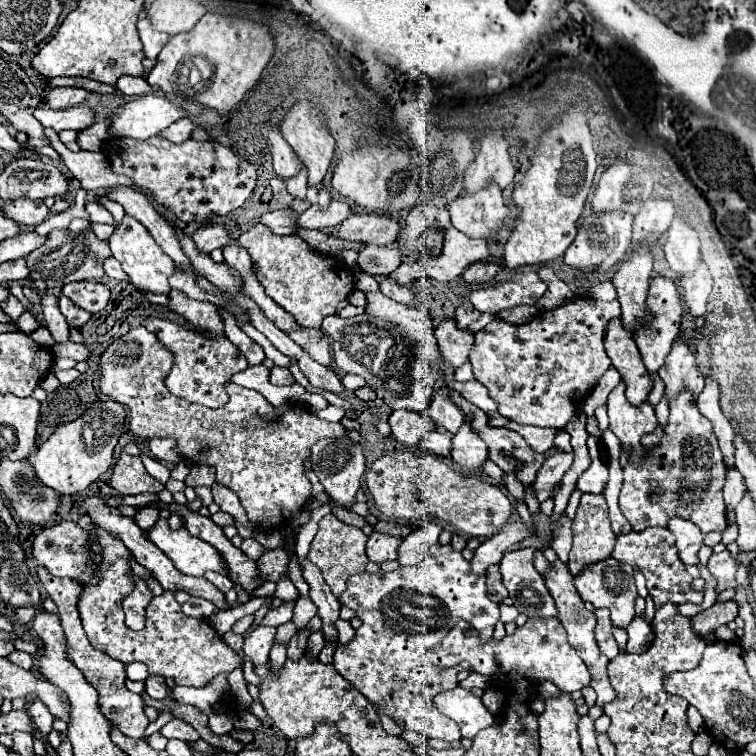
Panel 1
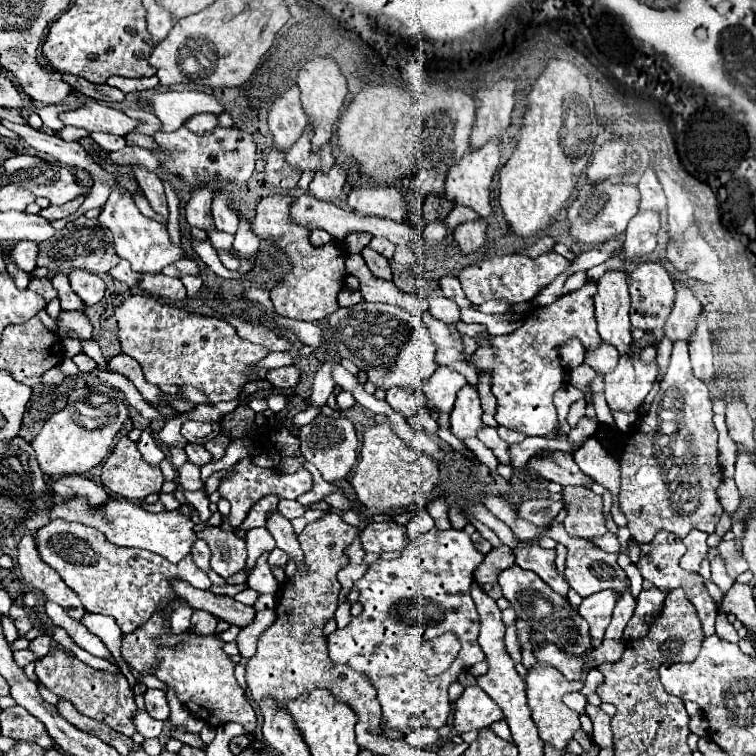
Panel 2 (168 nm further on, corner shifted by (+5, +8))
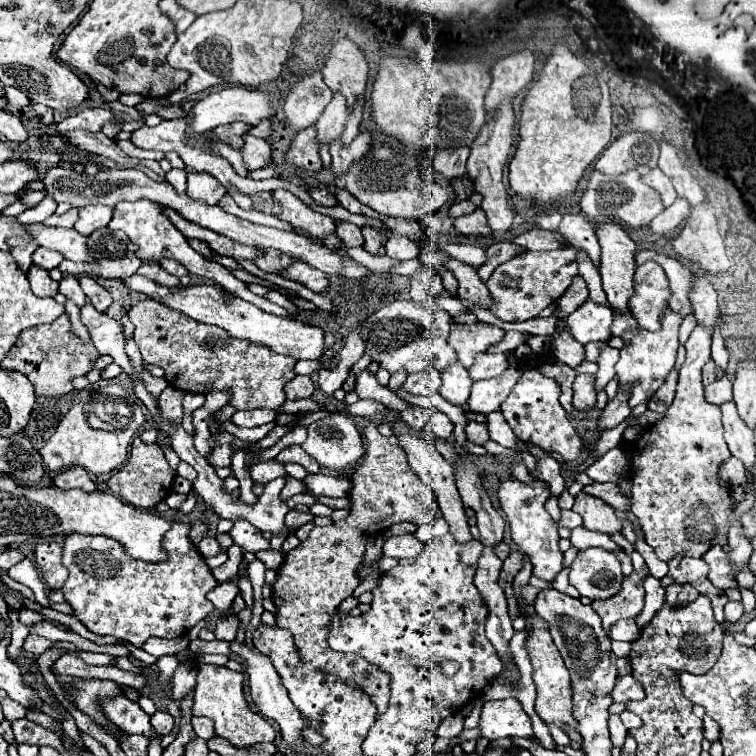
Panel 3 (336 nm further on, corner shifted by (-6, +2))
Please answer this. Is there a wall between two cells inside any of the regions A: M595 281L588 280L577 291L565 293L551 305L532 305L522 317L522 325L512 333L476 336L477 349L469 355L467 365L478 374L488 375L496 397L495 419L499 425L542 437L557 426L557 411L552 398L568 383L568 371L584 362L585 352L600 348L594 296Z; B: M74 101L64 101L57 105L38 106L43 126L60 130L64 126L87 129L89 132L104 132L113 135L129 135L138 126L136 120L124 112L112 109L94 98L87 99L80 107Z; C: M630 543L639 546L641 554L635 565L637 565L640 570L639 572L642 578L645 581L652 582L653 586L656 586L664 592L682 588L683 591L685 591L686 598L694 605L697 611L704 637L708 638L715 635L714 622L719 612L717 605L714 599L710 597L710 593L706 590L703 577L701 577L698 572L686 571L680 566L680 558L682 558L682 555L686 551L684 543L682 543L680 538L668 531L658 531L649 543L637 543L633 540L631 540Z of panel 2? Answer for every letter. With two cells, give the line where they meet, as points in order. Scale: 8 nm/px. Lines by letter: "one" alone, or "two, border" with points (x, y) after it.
A: two, border (585, 351), (580, 341), (575, 337), (570, 338), (558, 350), (561, 363), (568, 370)
B: two, border (75, 107), (67, 108), (57, 116), (64, 125)
C: one

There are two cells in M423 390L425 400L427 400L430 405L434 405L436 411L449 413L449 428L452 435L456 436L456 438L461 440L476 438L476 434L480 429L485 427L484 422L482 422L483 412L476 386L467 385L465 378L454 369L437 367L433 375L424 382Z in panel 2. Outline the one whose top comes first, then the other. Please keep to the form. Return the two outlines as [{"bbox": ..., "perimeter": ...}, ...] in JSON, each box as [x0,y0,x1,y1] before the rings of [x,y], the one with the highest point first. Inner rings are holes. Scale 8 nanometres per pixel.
[{"bbox":[424,367,466,413],"perimeter":[[[437,367],[436,371],[424,382],[425,400],[434,405],[440,413],[450,413],[454,409],[457,393],[466,385],[466,380],[454,369]]]},{"bbox":[449,385,484,440],"perimeter":[[[464,385],[457,393],[454,409],[449,413],[450,431],[461,440],[476,438],[484,426],[482,422],[481,401],[476,386]]]}]

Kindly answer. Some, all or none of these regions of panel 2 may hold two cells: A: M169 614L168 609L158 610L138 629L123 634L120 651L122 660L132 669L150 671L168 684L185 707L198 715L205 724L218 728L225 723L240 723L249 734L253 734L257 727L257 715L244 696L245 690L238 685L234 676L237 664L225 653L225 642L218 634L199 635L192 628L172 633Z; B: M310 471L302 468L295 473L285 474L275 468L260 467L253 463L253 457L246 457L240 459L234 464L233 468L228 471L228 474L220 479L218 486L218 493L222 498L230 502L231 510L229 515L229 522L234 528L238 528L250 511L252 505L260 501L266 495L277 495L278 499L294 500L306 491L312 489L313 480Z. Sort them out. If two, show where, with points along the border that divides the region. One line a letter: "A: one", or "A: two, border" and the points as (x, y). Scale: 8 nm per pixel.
A: one
B: one

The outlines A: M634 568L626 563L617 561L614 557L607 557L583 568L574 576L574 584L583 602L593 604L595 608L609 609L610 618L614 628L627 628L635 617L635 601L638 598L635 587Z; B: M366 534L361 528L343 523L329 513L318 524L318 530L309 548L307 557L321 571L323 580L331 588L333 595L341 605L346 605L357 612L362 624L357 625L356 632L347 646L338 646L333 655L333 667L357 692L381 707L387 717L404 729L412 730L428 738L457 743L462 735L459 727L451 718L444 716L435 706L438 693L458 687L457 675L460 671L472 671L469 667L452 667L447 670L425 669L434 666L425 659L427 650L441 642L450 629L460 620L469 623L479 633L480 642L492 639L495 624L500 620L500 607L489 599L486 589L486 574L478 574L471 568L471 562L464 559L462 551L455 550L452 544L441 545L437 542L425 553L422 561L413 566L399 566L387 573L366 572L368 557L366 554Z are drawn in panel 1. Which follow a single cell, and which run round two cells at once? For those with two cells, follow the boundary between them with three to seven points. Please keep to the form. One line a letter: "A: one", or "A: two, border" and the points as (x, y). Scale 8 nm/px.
A: one
B: two, border (365, 572), (353, 574), (346, 581), (344, 590), (337, 597)

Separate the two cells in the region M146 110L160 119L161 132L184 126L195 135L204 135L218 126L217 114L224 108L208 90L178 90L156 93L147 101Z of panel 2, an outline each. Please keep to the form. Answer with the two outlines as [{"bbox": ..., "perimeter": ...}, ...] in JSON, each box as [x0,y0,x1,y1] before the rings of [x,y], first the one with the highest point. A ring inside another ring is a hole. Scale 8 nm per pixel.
[{"bbox":[146,90,224,132],"perimeter":[[[178,90],[156,93],[147,101],[146,110],[160,119],[161,132],[172,132],[183,126],[192,115],[222,114],[224,108],[208,90]]]},{"bbox":[183,113,218,135],"perimeter":[[[213,113],[192,115],[183,123],[183,126],[195,133],[195,135],[204,135],[204,133],[209,133],[209,131],[214,130],[218,126],[217,116]]]}]

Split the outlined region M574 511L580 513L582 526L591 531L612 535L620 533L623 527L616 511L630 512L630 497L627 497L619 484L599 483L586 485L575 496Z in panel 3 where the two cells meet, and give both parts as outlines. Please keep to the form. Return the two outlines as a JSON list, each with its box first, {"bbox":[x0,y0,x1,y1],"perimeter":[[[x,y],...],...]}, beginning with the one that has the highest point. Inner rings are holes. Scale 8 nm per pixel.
[{"bbox":[583,482,631,512],"perimeter":[[[595,482],[592,485],[583,487],[583,492],[603,500],[607,505],[620,512],[630,512],[631,502],[630,497],[627,497],[619,484],[615,483],[599,483]]]},{"bbox":[574,490,623,535],"perimeter":[[[583,490],[575,496],[574,511],[580,513],[582,526],[591,531],[612,535],[620,533],[623,527],[621,519],[617,517],[616,509],[607,505],[603,500],[584,493]]]}]

